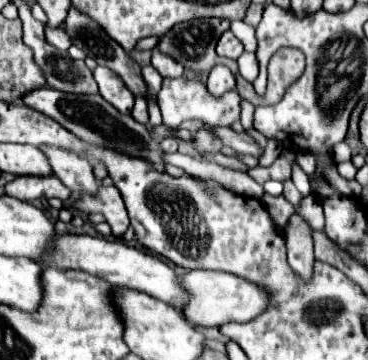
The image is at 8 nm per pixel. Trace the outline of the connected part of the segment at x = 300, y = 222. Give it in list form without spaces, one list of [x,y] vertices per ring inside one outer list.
[[[293,214],[291,222],[285,228],[287,260],[289,260],[289,266],[293,268],[293,272],[297,276],[301,276],[301,280],[305,280],[305,282],[311,280],[313,264],[315,264],[311,236],[307,236],[307,232],[311,232],[311,226],[299,214]]]

